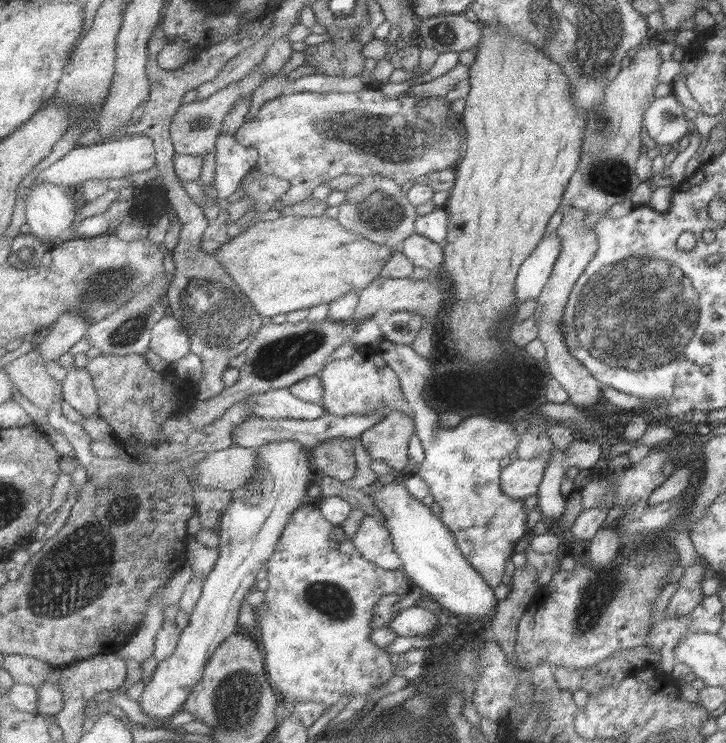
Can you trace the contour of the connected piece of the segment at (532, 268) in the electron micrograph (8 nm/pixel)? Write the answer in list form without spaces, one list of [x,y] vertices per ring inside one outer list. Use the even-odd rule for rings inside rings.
[[[557,230],[545,237],[539,246],[525,260],[515,284],[517,300],[525,303],[527,300],[538,299],[554,272],[554,267],[563,248],[563,239]]]

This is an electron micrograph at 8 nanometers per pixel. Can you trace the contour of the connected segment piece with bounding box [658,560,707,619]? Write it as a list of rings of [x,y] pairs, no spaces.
[[[703,560],[695,561],[693,565],[687,566],[684,568],[684,572],[681,575],[680,579],[678,580],[679,585],[677,589],[672,594],[668,606],[665,608],[663,613],[659,615],[659,618],[673,618],[679,617],[681,615],[687,615],[701,600],[703,600],[704,595],[701,593],[701,580],[705,578],[703,572],[705,572],[707,563]]]

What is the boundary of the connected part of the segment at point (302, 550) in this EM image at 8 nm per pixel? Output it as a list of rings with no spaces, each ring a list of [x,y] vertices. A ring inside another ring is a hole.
[[[306,505],[298,509],[294,513],[293,519],[283,532],[282,539],[279,540],[278,548],[275,554],[269,559],[269,590],[265,592],[266,604],[269,610],[264,612],[264,615],[257,615],[257,637],[260,640],[263,650],[267,652],[267,672],[271,675],[271,682],[275,684],[277,690],[285,697],[285,701],[289,703],[308,703],[308,702],[323,702],[328,708],[333,708],[335,704],[339,704],[345,696],[357,698],[357,696],[365,696],[365,699],[373,690],[381,688],[383,684],[387,684],[395,674],[397,674],[395,657],[389,653],[387,649],[377,646],[371,640],[371,622],[373,622],[376,605],[381,601],[383,596],[387,594],[398,594],[405,596],[413,588],[413,583],[410,580],[409,574],[405,569],[387,570],[385,567],[380,567],[378,564],[367,560],[362,553],[355,547],[354,541],[350,539],[346,531],[339,525],[332,524],[327,520],[322,510],[317,505]]]

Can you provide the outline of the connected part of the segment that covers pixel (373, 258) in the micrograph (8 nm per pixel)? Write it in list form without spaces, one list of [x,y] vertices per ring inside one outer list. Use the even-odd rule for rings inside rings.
[[[326,215],[321,217],[316,216],[280,216],[278,219],[272,221],[259,221],[247,228],[245,232],[233,237],[231,242],[225,244],[219,253],[216,255],[220,264],[228,271],[235,281],[237,281],[238,287],[253,301],[255,308],[259,311],[261,316],[274,317],[278,314],[289,314],[289,312],[295,312],[295,310],[301,310],[301,308],[313,308],[313,306],[319,306],[319,304],[325,304],[349,294],[349,292],[361,292],[367,286],[370,286],[373,280],[381,276],[382,271],[386,265],[390,262],[391,256],[393,256],[393,250],[397,249],[389,247],[389,245],[381,245],[375,241],[369,240],[367,237],[361,235],[361,233],[355,233],[351,229],[346,229],[337,218],[330,218]]]

